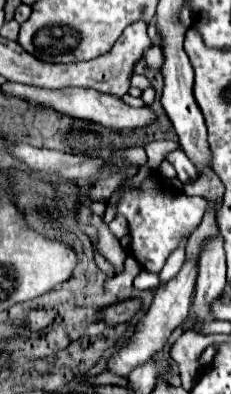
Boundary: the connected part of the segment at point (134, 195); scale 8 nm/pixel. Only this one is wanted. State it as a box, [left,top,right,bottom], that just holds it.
[118,171,204,273]

